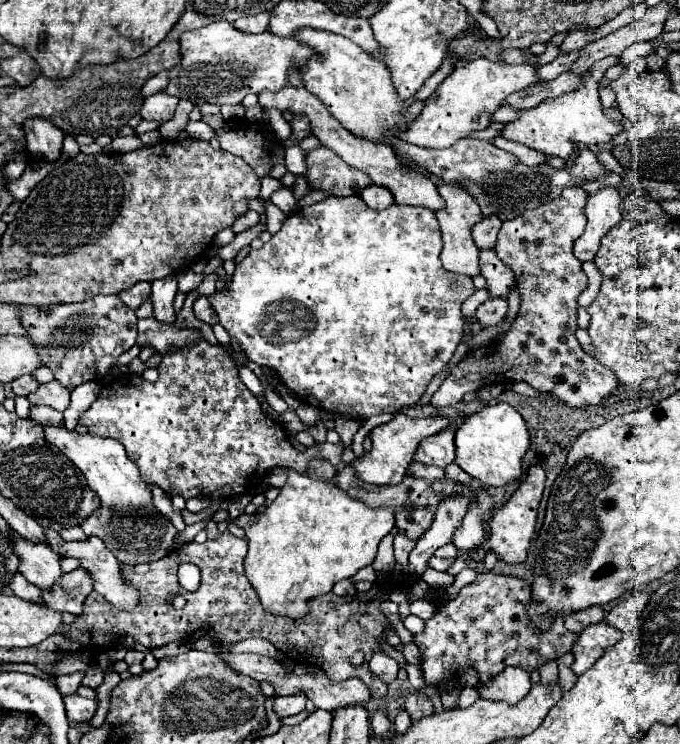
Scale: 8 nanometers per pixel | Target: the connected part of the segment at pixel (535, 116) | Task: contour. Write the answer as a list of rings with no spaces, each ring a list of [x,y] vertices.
[[[606,57],[593,65],[593,73],[589,73],[589,81],[577,89],[577,93],[565,93],[565,97],[557,97],[553,101],[543,101],[539,107],[523,111],[517,121],[511,121],[501,131],[501,137],[509,141],[523,143],[539,153],[553,155],[553,157],[571,157],[577,143],[583,145],[601,145],[609,143],[617,133],[623,131],[623,125],[619,121],[611,121],[599,101],[599,81],[605,76],[608,68],[617,65],[617,57]]]

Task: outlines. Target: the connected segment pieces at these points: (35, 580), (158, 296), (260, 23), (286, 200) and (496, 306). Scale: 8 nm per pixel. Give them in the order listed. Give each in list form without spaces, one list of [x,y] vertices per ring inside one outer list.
[[[13,533],[13,545],[21,561],[19,573],[23,573],[25,579],[39,589],[53,589],[53,581],[59,581],[63,577],[57,553],[53,553],[49,545],[29,545],[29,541],[17,537],[17,533]]]
[[[167,275],[163,279],[157,279],[151,283],[153,293],[151,293],[151,303],[155,309],[155,319],[173,323],[175,321],[175,311],[173,311],[173,299],[177,295],[177,281],[175,277]]]
[[[263,11],[263,13],[257,13],[257,15],[241,17],[233,25],[241,31],[247,31],[247,33],[261,33],[261,31],[267,31],[269,19],[271,19],[271,11]]]
[[[279,187],[279,189],[271,195],[271,201],[273,201],[283,213],[293,213],[295,207],[297,207],[297,199],[295,199],[291,187]]]
[[[495,297],[495,299],[485,301],[485,303],[477,309],[475,317],[479,319],[479,323],[483,323],[485,327],[489,327],[489,325],[499,323],[499,321],[507,315],[507,309],[509,309],[507,299],[505,299],[505,297]]]

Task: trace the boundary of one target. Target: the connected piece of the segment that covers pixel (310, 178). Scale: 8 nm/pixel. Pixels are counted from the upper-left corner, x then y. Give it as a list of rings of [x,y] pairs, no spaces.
[[[317,147],[305,155],[305,179],[311,191],[323,191],[333,197],[359,195],[371,185],[371,177],[347,165],[327,147]]]

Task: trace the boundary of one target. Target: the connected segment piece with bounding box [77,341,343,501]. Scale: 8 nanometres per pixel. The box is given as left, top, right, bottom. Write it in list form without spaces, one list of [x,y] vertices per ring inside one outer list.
[[[207,341],[193,343],[183,351],[165,355],[157,371],[159,379],[155,383],[149,383],[135,373],[115,377],[111,383],[101,387],[99,397],[77,423],[85,425],[93,435],[121,441],[129,459],[137,463],[141,477],[145,477],[151,485],[159,485],[167,495],[181,495],[185,499],[207,497],[211,501],[221,501],[231,495],[253,491],[273,467],[287,467],[305,475],[313,457],[323,457],[335,467],[341,463],[341,443],[333,445],[325,441],[321,445],[307,447],[303,453],[289,445],[285,429],[259,409],[257,397],[243,387],[237,367],[233,367],[233,361],[221,345],[209,345]]]

